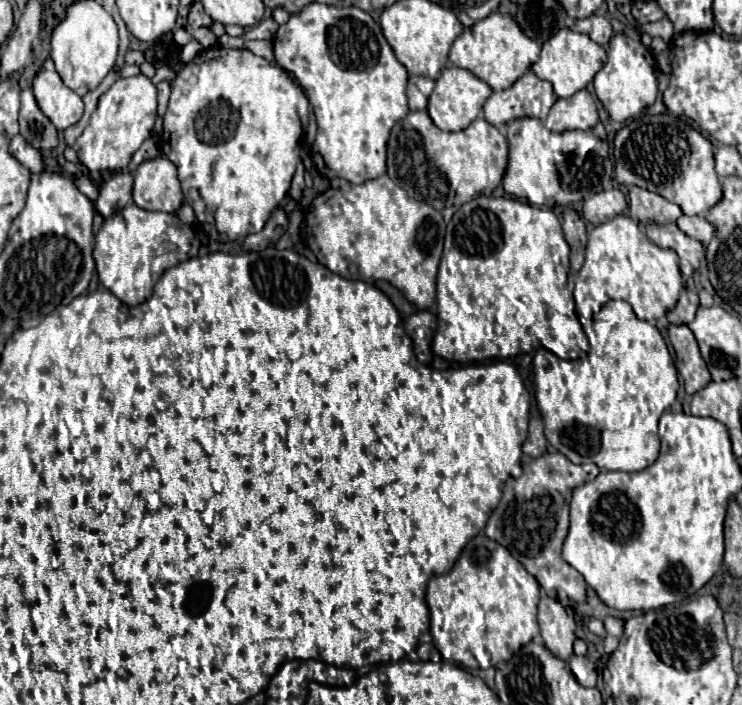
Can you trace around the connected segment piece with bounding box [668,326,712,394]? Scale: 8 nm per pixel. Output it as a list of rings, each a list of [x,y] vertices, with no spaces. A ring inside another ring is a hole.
[[[670,326],[668,336],[670,344],[674,346],[675,366],[683,380],[686,394],[694,394],[712,380],[700,356],[696,338],[688,326]]]

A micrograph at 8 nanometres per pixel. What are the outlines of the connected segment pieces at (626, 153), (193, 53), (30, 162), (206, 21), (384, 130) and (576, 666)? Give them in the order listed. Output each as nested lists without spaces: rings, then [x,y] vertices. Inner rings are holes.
[[[644,114],[630,120],[614,138],[616,180],[622,186],[640,186],[678,204],[686,216],[708,212],[722,198],[714,170],[714,152],[708,138],[674,114]]]
[[[192,39],[188,44],[182,47],[181,61],[183,63],[192,61],[202,50],[204,50],[202,45],[195,39]]]
[[[20,134],[14,136],[10,140],[10,154],[20,162],[24,164],[30,172],[42,172],[44,170],[44,162],[42,162],[42,156],[36,148],[32,148]]]
[[[194,2],[194,4],[190,6],[190,12],[188,12],[188,22],[190,22],[190,26],[192,26],[192,28],[200,28],[200,26],[210,28],[210,26],[214,24],[214,20],[212,20],[208,14],[204,14],[202,2]]]
[[[310,4],[306,6],[302,12],[298,14],[292,14],[290,20],[286,24],[280,26],[276,38],[274,38],[274,56],[276,56],[276,62],[278,66],[282,66],[284,70],[292,72],[300,86],[306,90],[308,94],[308,100],[310,100],[310,106],[314,110],[314,116],[316,116],[316,124],[318,124],[318,130],[316,130],[316,140],[312,144],[312,160],[318,168],[318,172],[326,178],[344,178],[352,184],[362,184],[366,180],[372,180],[372,178],[378,178],[382,174],[386,174],[386,144],[388,144],[388,138],[390,138],[390,130],[392,126],[402,120],[406,114],[408,114],[408,100],[406,100],[406,82],[408,82],[408,72],[406,68],[398,62],[398,58],[394,56],[390,44],[386,42],[382,30],[380,30],[380,24],[370,16],[366,14],[364,10],[360,8],[336,8],[336,6],[328,6],[328,4]]]
[[[572,656],[568,662],[572,674],[577,681],[584,687],[595,687],[598,679],[596,665],[586,656]]]

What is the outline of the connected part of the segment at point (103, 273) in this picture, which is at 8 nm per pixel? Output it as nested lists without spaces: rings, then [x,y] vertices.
[[[128,204],[122,208],[122,212],[116,212],[114,216],[106,218],[102,228],[96,234],[96,246],[94,246],[94,262],[100,282],[114,294],[118,296],[124,304],[128,306],[138,306],[146,302],[152,296],[152,288],[156,280],[162,276],[164,270],[170,266],[180,264],[182,260],[188,260],[198,255],[199,244],[194,244],[196,234],[190,226],[182,224],[176,214],[168,212],[148,212],[138,208],[136,204]]]

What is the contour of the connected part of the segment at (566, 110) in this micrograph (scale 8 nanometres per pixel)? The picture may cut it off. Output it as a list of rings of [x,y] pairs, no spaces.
[[[580,90],[570,98],[556,100],[546,118],[546,128],[552,132],[590,130],[598,121],[595,98],[588,94],[588,90]]]

